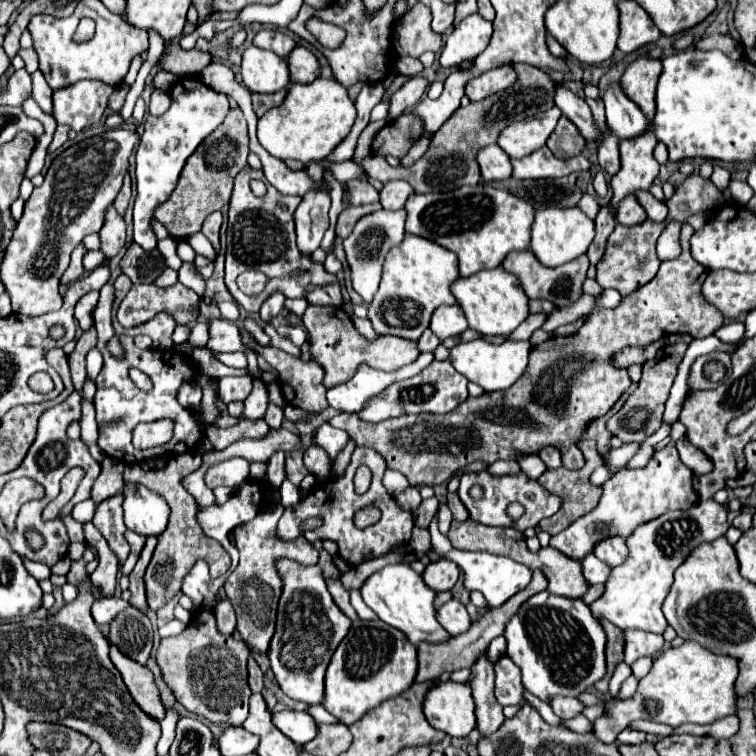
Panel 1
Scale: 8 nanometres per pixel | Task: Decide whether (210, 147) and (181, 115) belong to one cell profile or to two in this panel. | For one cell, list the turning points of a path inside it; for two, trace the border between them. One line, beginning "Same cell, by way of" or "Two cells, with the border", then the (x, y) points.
Two cells, with the border (158, 207), (169, 200), (173, 190), (177, 187), (179, 176), (182, 174), (186, 161), (199, 147), (199, 144), (220, 123), (223, 123), (230, 108)

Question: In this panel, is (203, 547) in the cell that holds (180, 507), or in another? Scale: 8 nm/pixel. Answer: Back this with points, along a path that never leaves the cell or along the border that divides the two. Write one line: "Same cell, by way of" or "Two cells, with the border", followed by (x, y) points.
Same cell, by way of (192, 524)

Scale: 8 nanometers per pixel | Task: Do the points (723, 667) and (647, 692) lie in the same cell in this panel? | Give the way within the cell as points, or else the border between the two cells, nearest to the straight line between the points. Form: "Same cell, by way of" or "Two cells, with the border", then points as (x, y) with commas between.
Same cell, by way of (652, 692)

